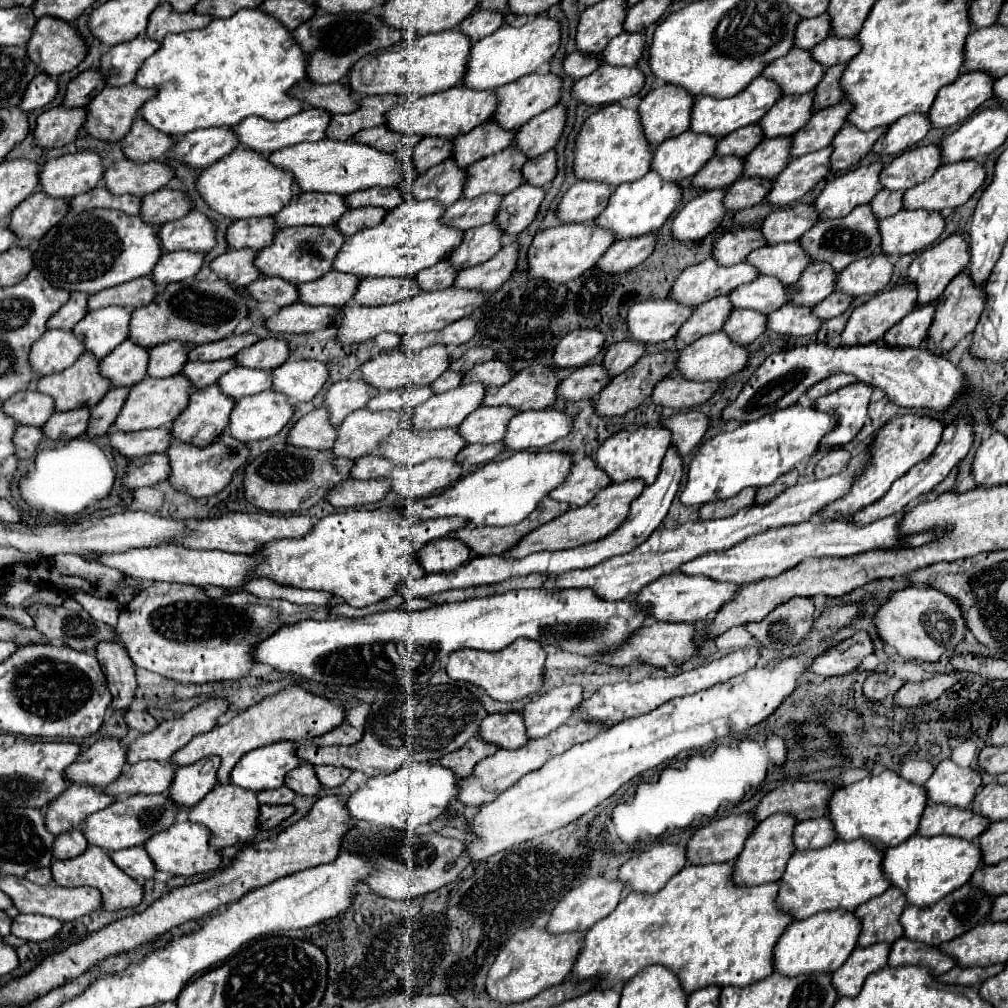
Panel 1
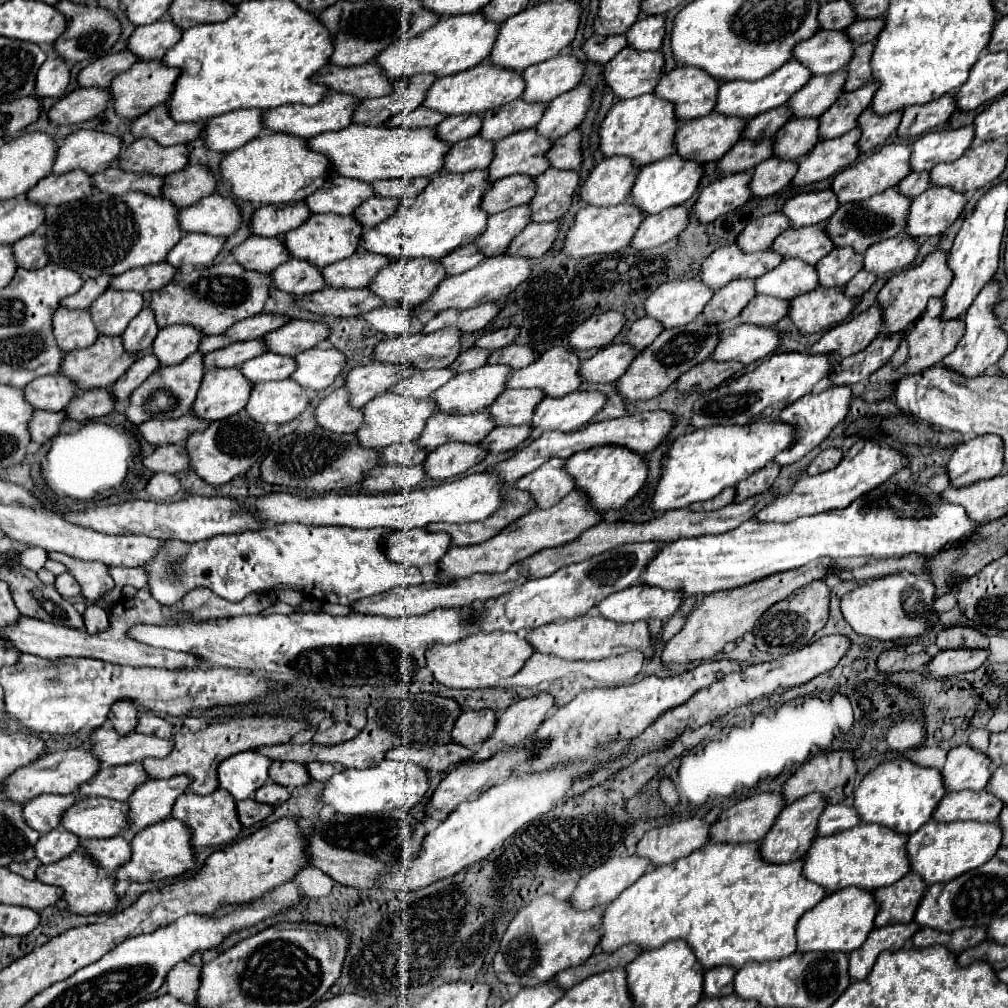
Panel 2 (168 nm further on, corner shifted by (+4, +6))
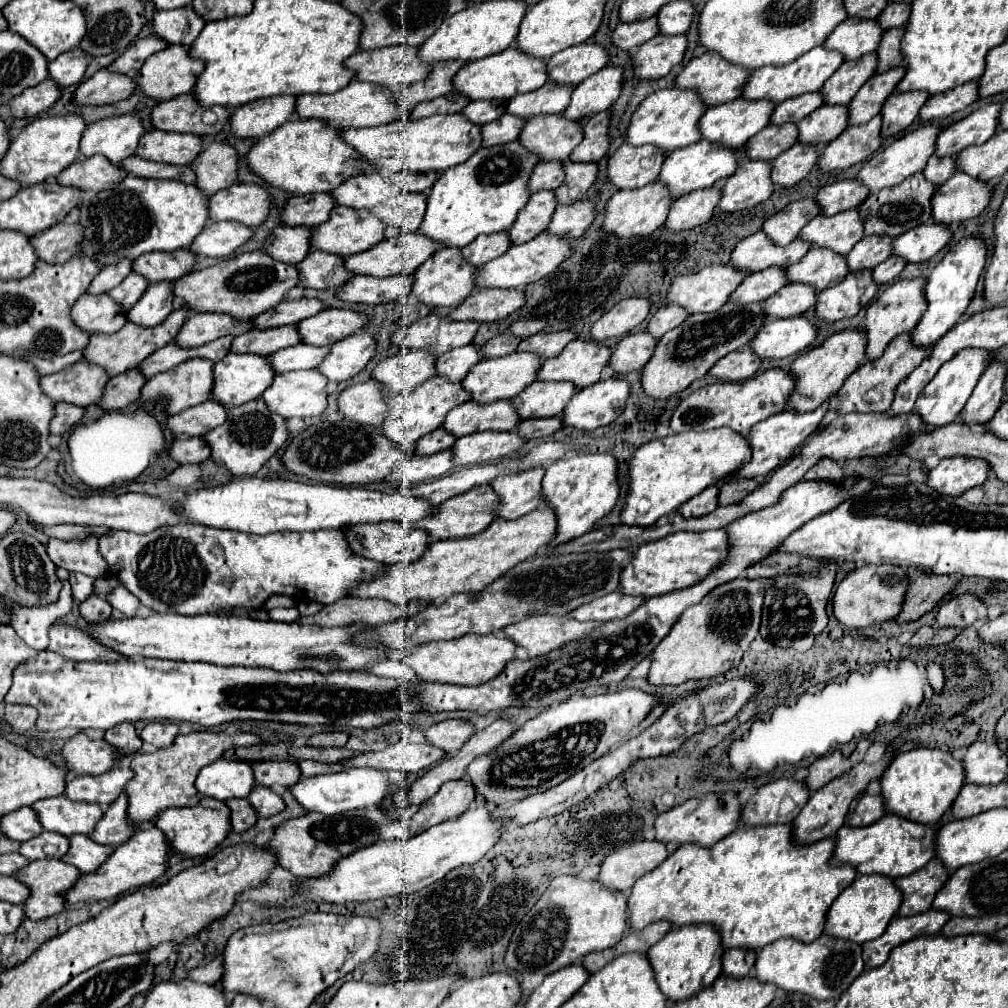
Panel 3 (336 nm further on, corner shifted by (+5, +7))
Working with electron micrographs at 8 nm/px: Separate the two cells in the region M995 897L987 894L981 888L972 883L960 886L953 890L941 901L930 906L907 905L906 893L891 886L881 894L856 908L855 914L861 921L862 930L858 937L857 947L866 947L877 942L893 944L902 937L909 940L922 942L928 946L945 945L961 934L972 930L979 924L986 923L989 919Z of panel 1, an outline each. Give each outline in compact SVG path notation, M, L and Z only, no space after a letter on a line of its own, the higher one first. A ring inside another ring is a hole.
M966 883L933 905L921 907L909 904L900 917L904 937L928 946L945 945L946 942L959 938L961 934L972 930L979 924L986 923L992 911L994 899L993 895L987 894L976 885Z
M891 885L884 894L863 902L855 911L862 924L857 947L870 946L877 942L893 944L904 937L900 917L906 908L906 893Z

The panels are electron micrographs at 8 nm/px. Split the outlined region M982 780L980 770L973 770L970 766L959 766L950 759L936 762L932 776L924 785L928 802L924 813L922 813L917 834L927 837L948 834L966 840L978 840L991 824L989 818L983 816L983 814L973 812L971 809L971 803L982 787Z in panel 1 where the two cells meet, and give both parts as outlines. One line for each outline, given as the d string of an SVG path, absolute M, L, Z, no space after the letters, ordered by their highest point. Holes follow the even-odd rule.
M950 759L938 761L932 776L924 785L928 797L927 805L948 804L962 809L971 807L982 787L982 780L980 770L959 766Z
M932 804L924 809L917 834L927 837L948 834L978 840L990 824L989 818L973 812L971 807L962 809L948 804Z

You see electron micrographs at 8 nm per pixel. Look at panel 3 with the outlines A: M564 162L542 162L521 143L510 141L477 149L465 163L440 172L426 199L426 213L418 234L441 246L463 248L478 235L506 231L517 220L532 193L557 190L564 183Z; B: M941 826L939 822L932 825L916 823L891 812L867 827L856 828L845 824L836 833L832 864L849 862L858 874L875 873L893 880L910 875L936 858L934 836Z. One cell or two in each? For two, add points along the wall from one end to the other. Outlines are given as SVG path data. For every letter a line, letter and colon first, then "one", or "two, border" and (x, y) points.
A: two, border (542, 162), (539, 162), (533, 168), (529, 176), (528, 188), (532, 192)
B: one

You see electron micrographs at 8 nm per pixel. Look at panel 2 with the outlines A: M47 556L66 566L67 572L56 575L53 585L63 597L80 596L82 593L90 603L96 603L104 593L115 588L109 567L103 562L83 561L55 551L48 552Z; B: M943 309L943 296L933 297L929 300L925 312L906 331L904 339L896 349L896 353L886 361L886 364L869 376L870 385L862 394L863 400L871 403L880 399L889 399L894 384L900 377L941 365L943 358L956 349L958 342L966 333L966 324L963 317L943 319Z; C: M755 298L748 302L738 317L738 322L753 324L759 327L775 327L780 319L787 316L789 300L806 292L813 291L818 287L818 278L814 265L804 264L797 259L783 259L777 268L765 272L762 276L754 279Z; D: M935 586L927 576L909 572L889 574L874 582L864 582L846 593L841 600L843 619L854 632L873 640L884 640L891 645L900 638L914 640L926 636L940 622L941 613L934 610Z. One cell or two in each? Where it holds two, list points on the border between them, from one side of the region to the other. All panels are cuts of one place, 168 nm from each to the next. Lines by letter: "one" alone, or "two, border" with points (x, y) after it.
A: two, border (67, 572), (78, 582), (81, 592)
B: one
C: two, border (755, 295), (771, 295), (788, 301)
D: one

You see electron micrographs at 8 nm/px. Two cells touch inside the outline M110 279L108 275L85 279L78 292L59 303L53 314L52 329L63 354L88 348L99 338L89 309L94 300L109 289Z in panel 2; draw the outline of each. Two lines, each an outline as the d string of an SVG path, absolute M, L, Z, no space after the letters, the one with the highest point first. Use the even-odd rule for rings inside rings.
M102 275L93 279L85 279L78 292L67 296L59 303L59 307L69 310L87 310L90 309L94 300L98 299L105 290L109 289L111 277Z
M59 307L53 314L52 329L63 354L88 348L99 338L89 309L69 310Z

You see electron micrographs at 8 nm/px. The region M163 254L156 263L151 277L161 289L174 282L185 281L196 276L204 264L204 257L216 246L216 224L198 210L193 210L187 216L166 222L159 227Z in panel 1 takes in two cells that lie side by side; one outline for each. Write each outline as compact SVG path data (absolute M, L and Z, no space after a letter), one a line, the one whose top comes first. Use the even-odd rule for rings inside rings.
M198 210L159 227L163 253L177 250L210 252L216 246L216 224Z
M190 250L165 252L156 263L151 277L161 289L174 282L196 276L204 264L206 253Z

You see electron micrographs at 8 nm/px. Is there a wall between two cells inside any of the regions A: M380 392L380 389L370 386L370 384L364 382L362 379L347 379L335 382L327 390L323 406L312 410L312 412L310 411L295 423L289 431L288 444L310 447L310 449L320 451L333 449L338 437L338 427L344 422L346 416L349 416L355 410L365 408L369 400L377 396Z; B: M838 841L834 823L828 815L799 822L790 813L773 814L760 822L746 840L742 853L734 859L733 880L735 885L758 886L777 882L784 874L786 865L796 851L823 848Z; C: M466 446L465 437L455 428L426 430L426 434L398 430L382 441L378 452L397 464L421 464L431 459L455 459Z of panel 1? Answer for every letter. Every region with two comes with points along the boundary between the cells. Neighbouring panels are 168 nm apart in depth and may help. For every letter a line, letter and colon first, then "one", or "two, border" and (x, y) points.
A: two, border (323, 406), (328, 411), (328, 419), (337, 427)
B: two, border (799, 822), (792, 832), (792, 840), (797, 850)
C: one

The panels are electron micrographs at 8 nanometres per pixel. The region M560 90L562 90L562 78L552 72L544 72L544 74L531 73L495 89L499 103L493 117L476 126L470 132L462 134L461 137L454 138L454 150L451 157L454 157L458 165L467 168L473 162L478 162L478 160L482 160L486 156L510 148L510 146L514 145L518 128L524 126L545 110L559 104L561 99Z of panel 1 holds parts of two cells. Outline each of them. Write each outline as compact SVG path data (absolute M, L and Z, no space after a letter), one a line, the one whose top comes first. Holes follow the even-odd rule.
M544 72L544 74L531 73L523 76L523 78L518 78L518 80L510 82L510 84L495 89L499 103L492 118L496 119L507 130L518 129L535 116L559 104L561 99L560 90L562 90L562 78L552 72Z
M489 119L461 137L453 139L454 157L457 164L467 168L486 156L501 152L514 145L517 129L507 130L496 119Z

